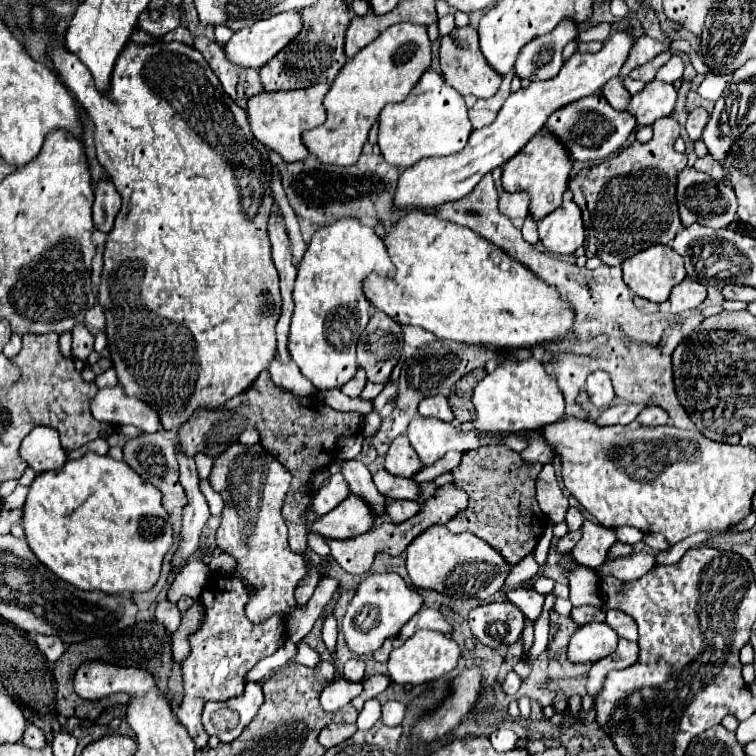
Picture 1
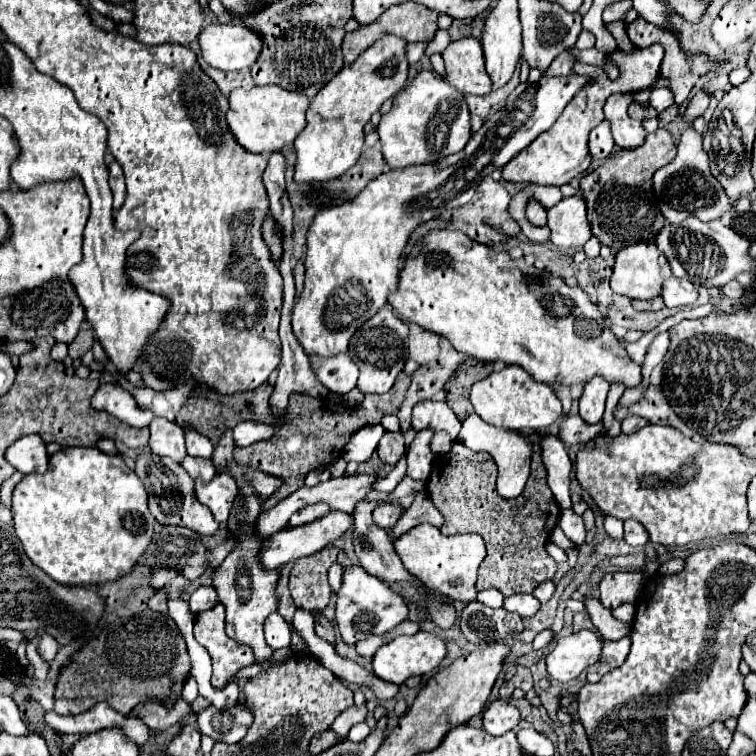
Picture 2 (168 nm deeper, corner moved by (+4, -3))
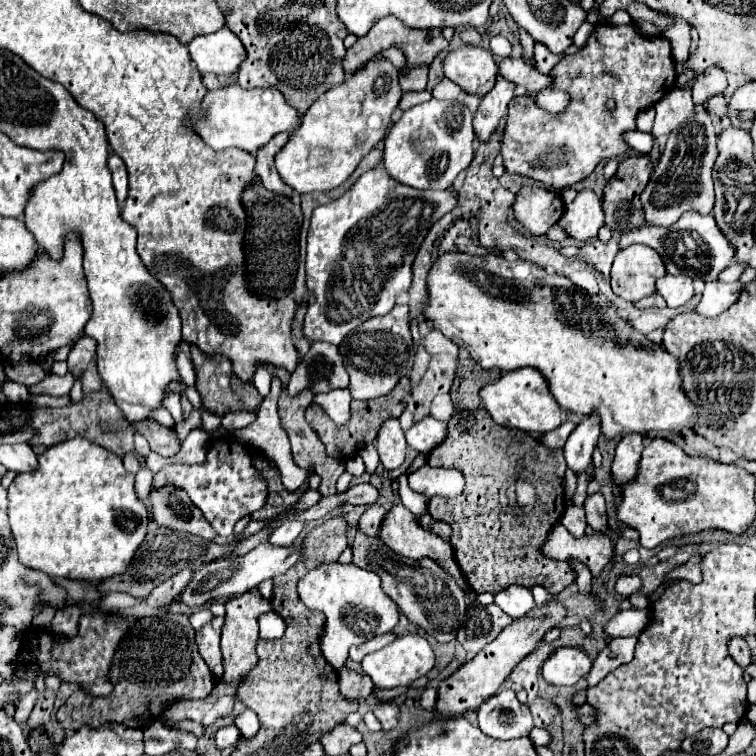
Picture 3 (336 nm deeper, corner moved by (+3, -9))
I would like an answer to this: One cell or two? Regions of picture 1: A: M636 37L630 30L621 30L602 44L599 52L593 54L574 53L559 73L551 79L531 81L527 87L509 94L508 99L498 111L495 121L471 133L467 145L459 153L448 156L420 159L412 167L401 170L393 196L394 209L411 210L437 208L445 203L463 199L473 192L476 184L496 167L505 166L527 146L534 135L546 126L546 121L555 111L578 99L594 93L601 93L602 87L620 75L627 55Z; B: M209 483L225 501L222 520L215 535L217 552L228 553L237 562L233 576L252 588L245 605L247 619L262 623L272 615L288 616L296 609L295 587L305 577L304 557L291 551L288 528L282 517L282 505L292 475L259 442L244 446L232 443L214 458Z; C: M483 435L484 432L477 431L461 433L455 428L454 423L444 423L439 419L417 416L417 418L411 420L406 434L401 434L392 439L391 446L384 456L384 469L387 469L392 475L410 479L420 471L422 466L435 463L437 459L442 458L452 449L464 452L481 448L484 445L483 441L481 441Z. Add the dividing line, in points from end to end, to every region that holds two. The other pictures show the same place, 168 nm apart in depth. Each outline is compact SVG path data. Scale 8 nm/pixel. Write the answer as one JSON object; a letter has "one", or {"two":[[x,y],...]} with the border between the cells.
{"A":"one","B":"one","C":{"two":[[407,434],[408,441],[422,465]]}}

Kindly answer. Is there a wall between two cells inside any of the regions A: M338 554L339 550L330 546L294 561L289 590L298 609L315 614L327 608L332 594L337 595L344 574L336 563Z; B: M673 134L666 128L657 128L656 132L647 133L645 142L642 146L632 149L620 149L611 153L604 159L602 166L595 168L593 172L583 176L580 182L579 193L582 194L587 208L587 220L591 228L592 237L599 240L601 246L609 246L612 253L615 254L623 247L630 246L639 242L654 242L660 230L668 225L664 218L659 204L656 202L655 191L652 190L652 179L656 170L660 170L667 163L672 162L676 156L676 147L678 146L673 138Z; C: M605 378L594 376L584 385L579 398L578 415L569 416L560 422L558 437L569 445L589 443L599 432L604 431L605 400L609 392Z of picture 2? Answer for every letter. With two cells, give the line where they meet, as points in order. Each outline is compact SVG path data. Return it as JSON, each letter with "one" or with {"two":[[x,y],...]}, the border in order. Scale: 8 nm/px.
{"A":{"two":[[335,563],[327,572],[327,583],[332,593]]},"B":"one","C":{"two":[[578,416],[589,423],[601,422]]}}

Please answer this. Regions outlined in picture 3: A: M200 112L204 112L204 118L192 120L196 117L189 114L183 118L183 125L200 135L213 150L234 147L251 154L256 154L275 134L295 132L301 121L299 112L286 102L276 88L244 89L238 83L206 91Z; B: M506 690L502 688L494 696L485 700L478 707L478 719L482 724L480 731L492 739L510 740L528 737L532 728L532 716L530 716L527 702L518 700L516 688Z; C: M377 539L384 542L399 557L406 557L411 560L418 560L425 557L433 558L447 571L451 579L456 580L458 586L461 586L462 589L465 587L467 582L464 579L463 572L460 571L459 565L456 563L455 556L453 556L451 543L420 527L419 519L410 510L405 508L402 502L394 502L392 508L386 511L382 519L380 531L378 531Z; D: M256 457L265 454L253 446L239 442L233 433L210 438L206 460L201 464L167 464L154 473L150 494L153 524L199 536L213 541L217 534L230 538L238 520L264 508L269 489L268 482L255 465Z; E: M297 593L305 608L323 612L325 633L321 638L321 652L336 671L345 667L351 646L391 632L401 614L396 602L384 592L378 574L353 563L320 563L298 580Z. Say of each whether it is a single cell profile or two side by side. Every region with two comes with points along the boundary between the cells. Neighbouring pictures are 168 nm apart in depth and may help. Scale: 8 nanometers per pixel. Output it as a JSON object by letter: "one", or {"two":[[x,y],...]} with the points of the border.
{"A":"one","B":"one","C":"one","D":{"two":[[152,491],[166,485],[181,489],[201,511],[203,517],[217,533]]},"E":"one"}

